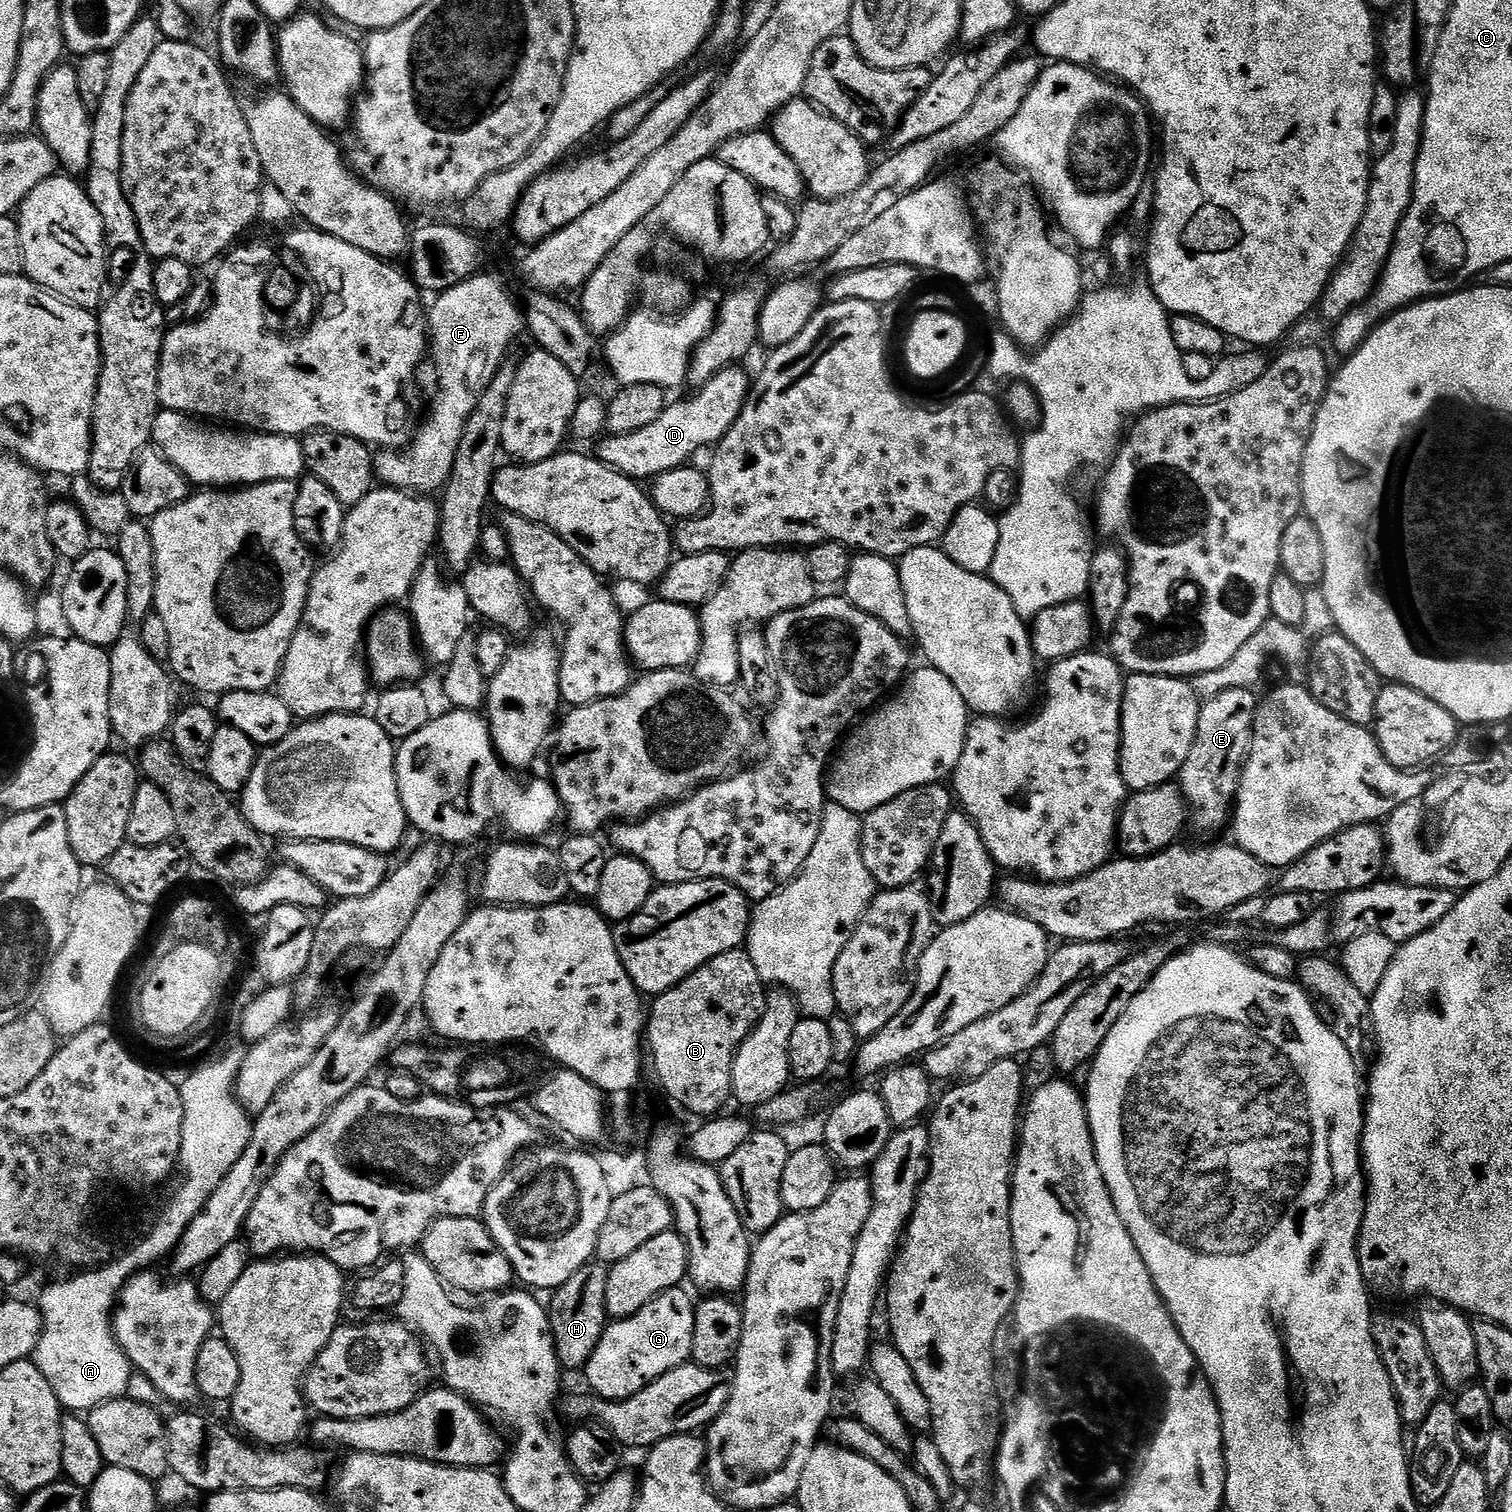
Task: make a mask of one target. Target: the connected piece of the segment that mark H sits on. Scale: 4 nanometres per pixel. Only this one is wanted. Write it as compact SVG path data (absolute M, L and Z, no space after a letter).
M589 1262L583 1264L561 1288L551 1293L552 1333L561 1369L582 1370L590 1362L594 1350L598 1350L598 1342L602 1342L604 1329L610 1323L606 1310L607 1281L608 1268L599 1262Z

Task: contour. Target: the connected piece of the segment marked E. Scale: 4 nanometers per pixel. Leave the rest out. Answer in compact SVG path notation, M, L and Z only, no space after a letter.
M1251 687L1222 690L1201 703L1194 746L1190 746L1190 754L1181 766L1178 777L1180 794L1190 809L1191 827L1196 827L1200 832L1220 832L1229 827L1240 769L1244 767L1244 759L1248 757L1248 748L1252 744L1252 718L1258 707L1258 696L1254 693Z

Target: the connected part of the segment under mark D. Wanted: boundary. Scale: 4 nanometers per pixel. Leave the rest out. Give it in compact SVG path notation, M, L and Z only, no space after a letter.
M733 366L714 374L710 382L699 385L693 391L696 393L689 400L669 403L662 414L650 422L650 426L634 430L634 434L605 435L595 445L596 459L637 482L651 482L670 470L685 467L691 461L688 460L691 456L698 455L703 448L711 449L719 444L730 426L738 422L738 414L742 414L753 386L750 376L748 380L742 369Z

